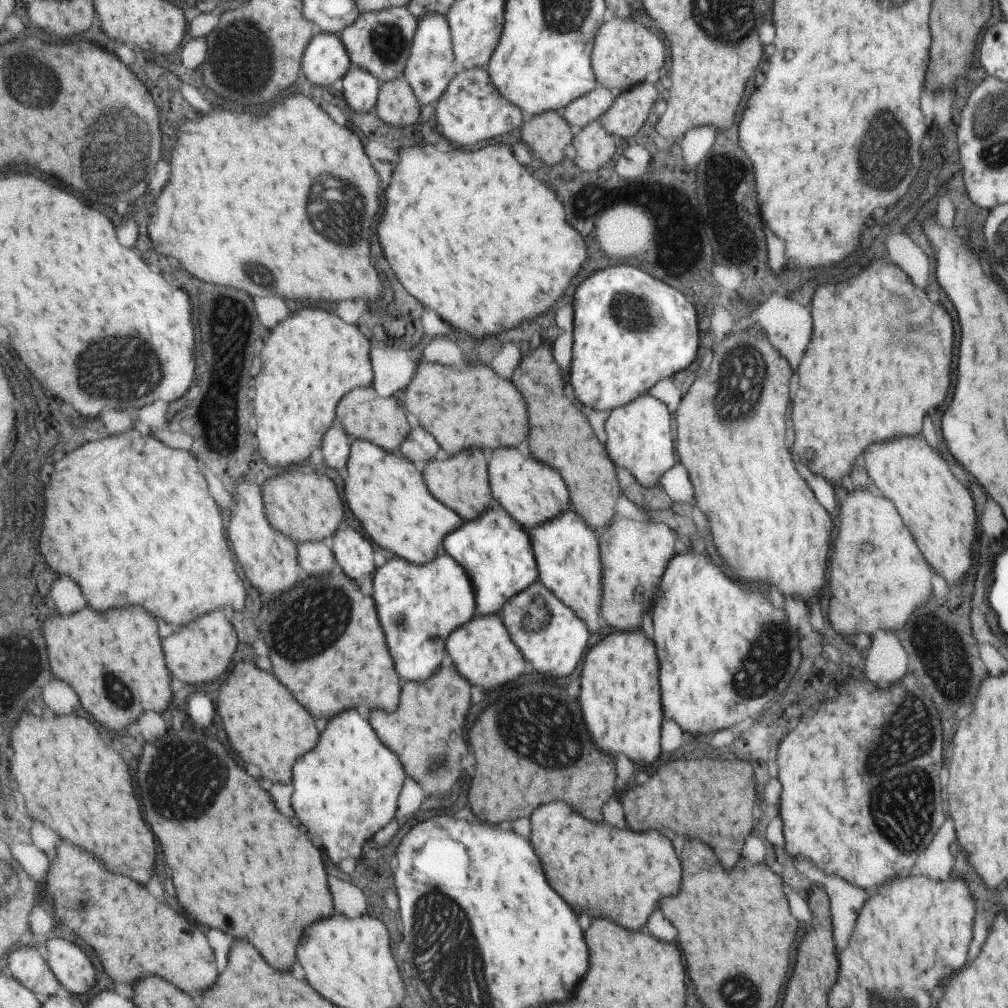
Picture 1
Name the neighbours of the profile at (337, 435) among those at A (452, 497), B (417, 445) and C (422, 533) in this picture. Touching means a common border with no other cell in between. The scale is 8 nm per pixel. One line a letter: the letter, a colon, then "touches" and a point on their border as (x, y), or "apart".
A: apart
B: apart
C: touches (349, 459)

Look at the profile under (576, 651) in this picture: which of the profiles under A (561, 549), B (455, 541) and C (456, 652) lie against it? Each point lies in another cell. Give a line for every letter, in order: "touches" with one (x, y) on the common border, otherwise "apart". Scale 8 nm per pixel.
A: touches (563, 603)
B: touches (516, 595)
C: touches (512, 641)

